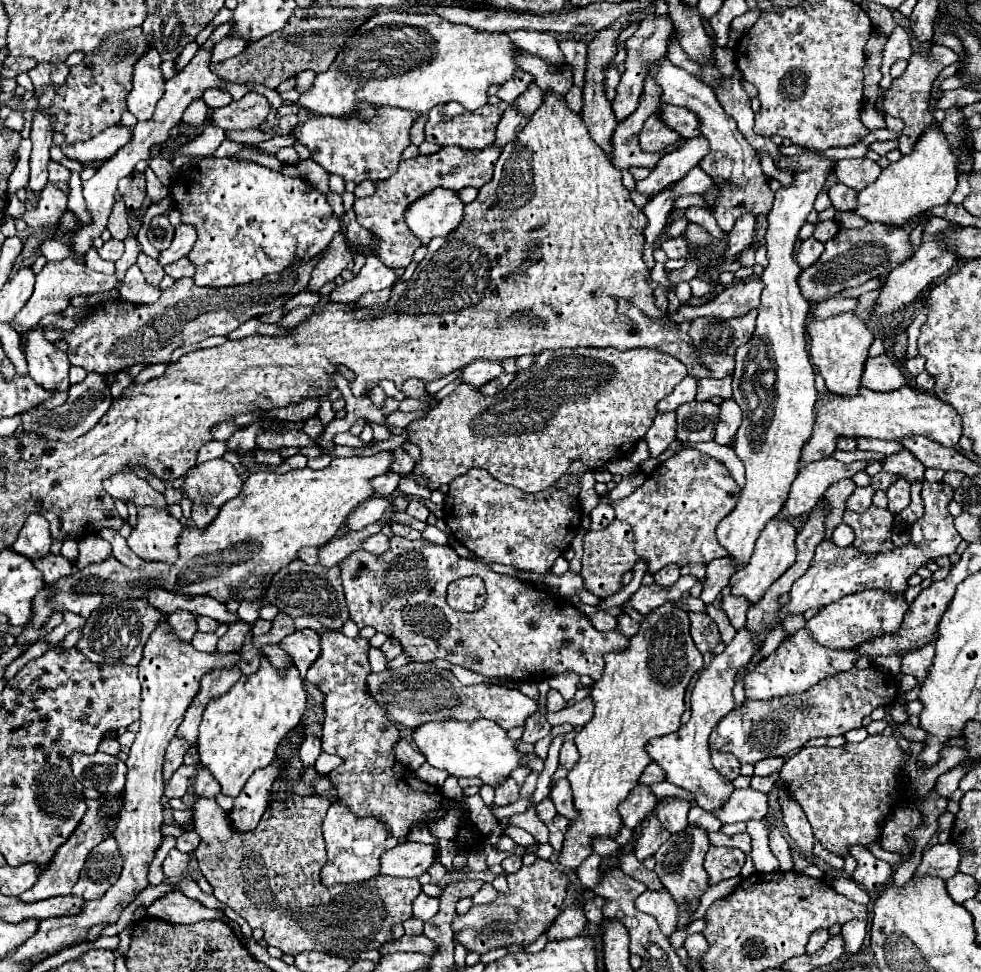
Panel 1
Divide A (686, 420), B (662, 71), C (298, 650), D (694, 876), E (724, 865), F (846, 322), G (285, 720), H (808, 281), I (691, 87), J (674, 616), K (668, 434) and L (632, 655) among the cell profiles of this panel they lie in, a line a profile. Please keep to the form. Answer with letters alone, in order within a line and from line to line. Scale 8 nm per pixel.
A
B I
C
D
E
F
G
H
J L
K

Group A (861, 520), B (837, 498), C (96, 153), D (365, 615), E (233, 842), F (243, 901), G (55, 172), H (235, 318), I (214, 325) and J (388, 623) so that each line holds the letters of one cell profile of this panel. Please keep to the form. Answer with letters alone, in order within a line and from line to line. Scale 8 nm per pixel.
A
B
C
D J
E F
G
H I

